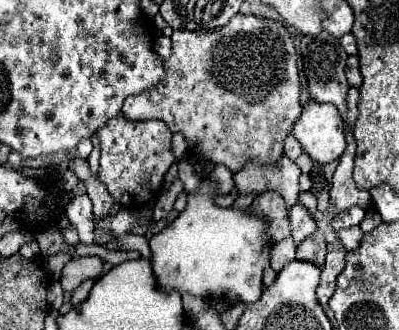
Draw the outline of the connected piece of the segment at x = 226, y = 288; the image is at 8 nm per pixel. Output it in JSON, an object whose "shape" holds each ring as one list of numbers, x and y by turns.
{"shape":[[204,178,198,194,188,196,188,206,162,232,154,234,149,245,152,270,164,290,188,292,202,298,240,298,256,302,262,294,262,272,268,266,270,242,264,240,266,224,250,212,220,208,212,202,216,186]]}

